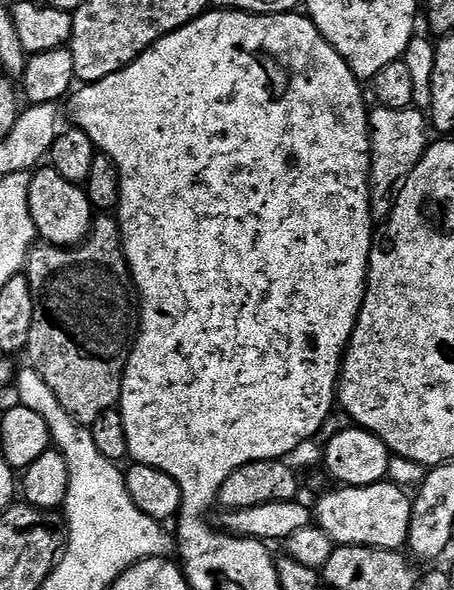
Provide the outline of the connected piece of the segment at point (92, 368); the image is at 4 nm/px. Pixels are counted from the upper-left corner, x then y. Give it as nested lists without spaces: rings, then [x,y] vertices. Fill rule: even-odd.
[[[112,231],[112,234],[104,233],[101,237],[89,236],[87,240],[75,247],[43,248],[33,248],[26,262],[28,286],[32,292],[32,326],[26,346],[27,364],[36,369],[38,375],[42,375],[42,379],[46,379],[46,387],[50,387],[50,391],[54,391],[58,403],[62,403],[65,411],[81,425],[90,427],[94,423],[94,419],[98,419],[98,415],[102,415],[107,409],[117,408],[120,400],[120,378],[124,371],[126,346],[130,341],[130,333],[128,337],[128,316],[131,313],[133,316],[134,313],[134,286],[128,271],[128,261],[124,258],[124,250],[120,248],[120,234],[116,231]]]

